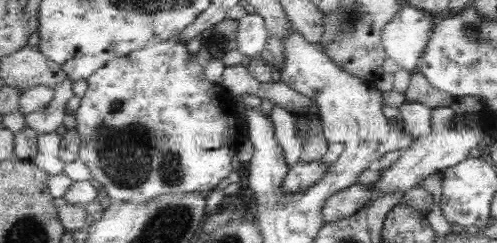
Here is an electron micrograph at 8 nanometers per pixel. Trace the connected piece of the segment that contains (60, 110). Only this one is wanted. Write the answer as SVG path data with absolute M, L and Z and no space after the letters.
M65 78L55 89L54 98L47 107L24 115L23 127L31 128L37 135L53 133L65 117L65 103L69 97L73 97L71 90L73 84L69 78Z

